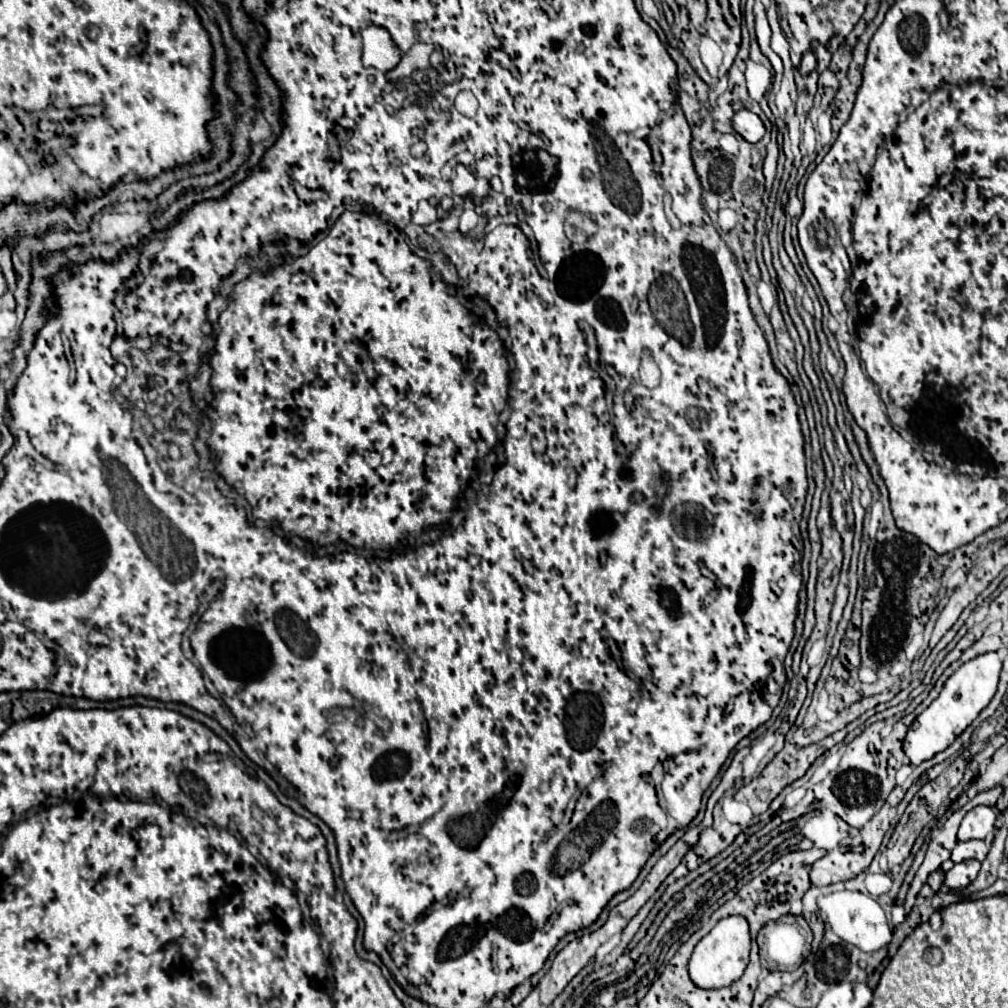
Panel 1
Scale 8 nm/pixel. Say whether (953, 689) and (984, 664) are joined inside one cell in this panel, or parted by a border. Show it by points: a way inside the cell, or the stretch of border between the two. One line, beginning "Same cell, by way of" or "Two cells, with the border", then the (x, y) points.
Same cell, by way of (953, 688)

